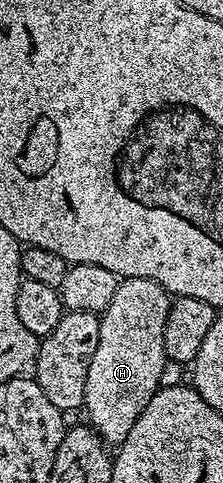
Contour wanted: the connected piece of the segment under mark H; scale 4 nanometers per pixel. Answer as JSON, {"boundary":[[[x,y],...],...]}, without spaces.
{"boundary":[[[121,278],[115,288],[115,297],[105,313],[100,315],[99,345],[95,348],[95,356],[91,356],[91,368],[87,368],[87,392],[83,414],[86,414],[88,425],[110,447],[116,448],[123,440],[127,440],[127,432],[139,420],[139,412],[147,408],[151,396],[160,390],[162,385],[159,375],[163,373],[166,362],[163,332],[167,328],[171,296],[155,280],[146,278]]]}

